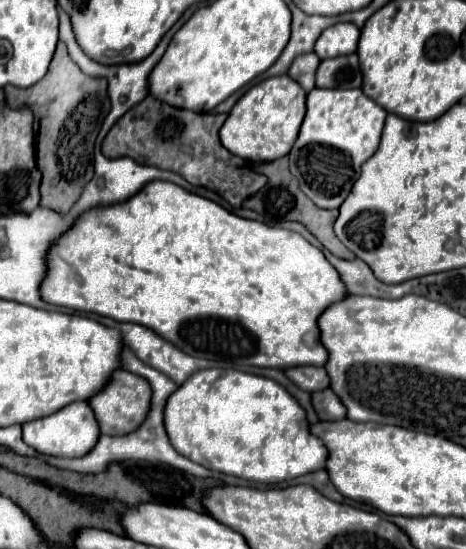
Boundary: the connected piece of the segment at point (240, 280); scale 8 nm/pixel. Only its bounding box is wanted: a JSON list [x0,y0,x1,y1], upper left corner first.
[39,181,347,369]

